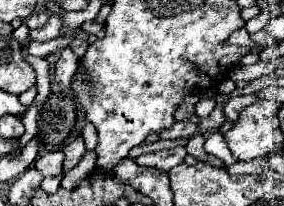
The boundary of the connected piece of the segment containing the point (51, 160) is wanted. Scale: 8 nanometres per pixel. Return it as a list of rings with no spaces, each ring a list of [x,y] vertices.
[[[45,152],[37,158],[35,168],[43,176],[59,176],[63,172],[63,152]]]

